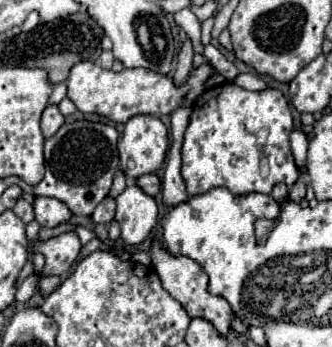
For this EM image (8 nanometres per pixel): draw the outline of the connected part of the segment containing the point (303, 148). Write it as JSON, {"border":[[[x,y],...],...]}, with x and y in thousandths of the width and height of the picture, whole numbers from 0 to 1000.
{"border":[[[907,372],[877,378],[877,435],[889,452],[889,470],[913,487],[919,499],[919,452],[925,452],[925,389]]]}

